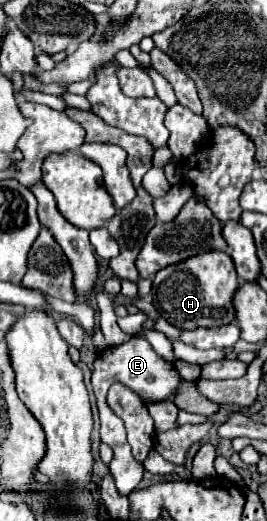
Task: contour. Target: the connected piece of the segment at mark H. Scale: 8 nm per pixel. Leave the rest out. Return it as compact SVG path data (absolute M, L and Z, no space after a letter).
M204 252L200 256L192 256L192 260L184 260L184 264L172 264L156 272L152 282L154 308L180 330L234 324L236 312L232 300L238 286L232 258L226 252Z

